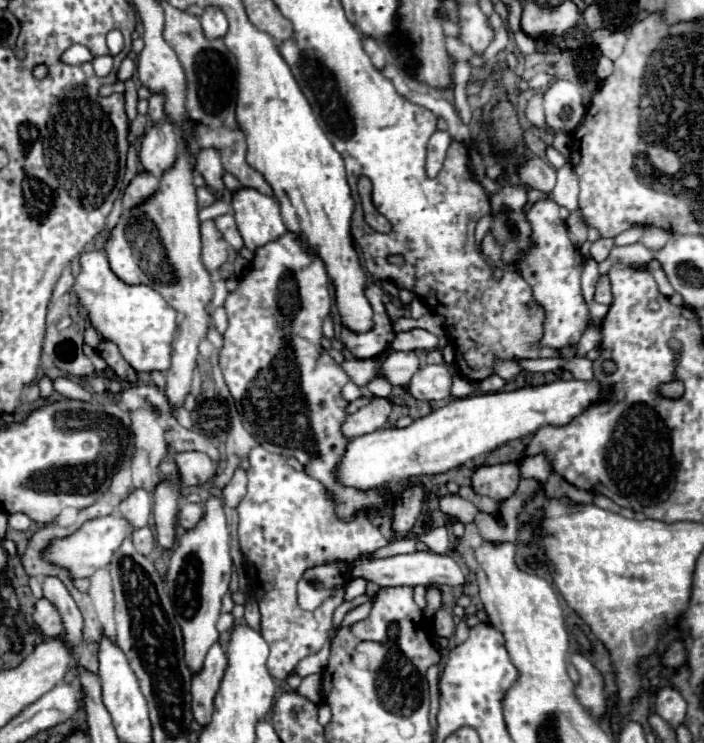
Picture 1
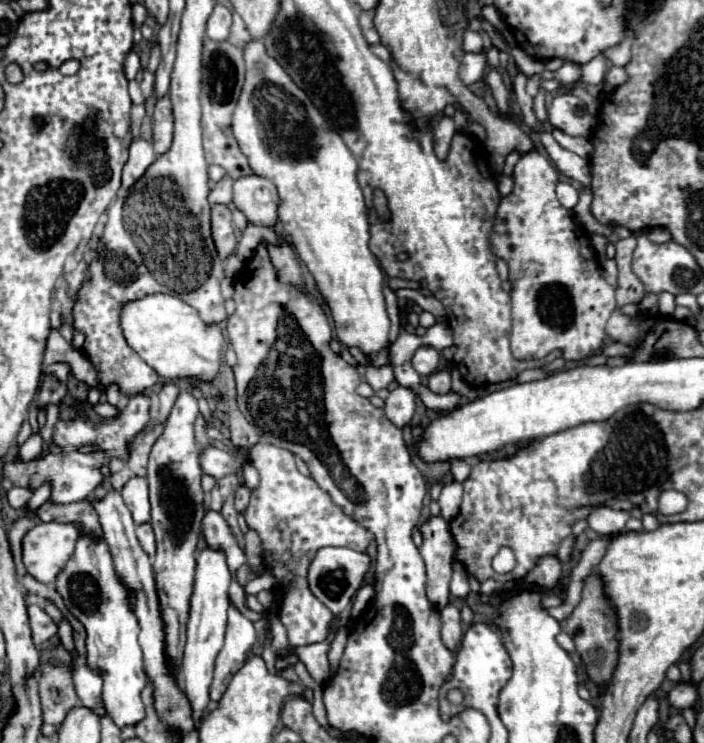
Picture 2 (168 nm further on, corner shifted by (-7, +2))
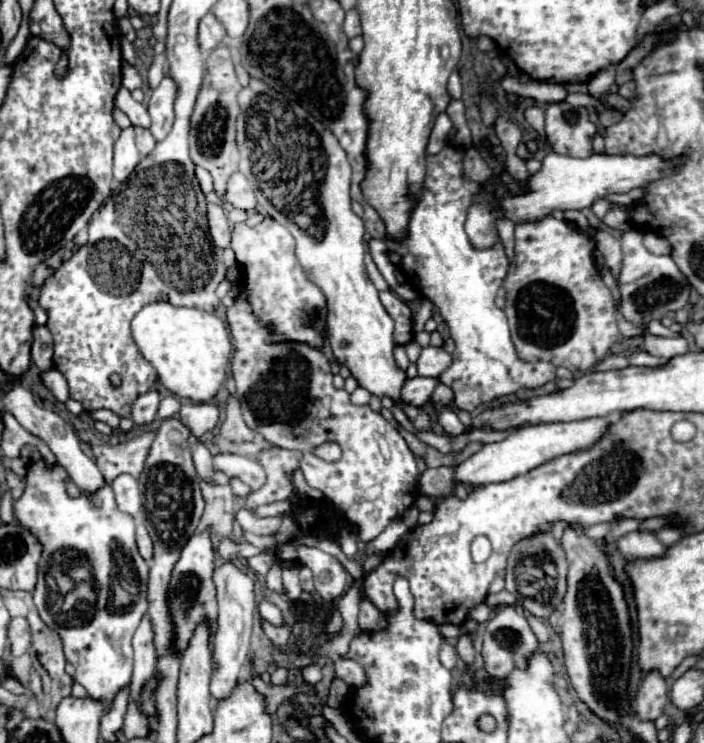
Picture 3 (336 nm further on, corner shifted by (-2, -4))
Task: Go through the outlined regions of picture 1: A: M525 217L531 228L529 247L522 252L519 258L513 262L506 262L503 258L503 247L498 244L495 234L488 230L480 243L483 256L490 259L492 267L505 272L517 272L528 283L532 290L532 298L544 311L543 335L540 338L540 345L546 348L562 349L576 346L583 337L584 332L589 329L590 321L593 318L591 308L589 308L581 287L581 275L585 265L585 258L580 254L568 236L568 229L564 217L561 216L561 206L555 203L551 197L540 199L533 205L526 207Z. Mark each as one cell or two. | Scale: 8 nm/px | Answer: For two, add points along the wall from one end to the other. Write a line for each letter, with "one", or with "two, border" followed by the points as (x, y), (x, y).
A: one

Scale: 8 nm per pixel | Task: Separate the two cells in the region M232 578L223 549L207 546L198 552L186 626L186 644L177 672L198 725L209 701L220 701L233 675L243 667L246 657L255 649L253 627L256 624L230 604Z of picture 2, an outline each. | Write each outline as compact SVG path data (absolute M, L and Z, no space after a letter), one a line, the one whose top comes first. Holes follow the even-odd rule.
M207 546L198 552L186 626L186 644L182 663L177 672L198 725L204 717L204 709L210 701L209 691L214 677L215 660L224 644L228 610L231 605L229 588L232 578L223 549Z
M229 606L223 648L219 650L215 660L214 677L209 691L210 701L220 701L233 675L243 667L246 657L255 649L253 627L256 627L254 622L243 616L238 608Z

